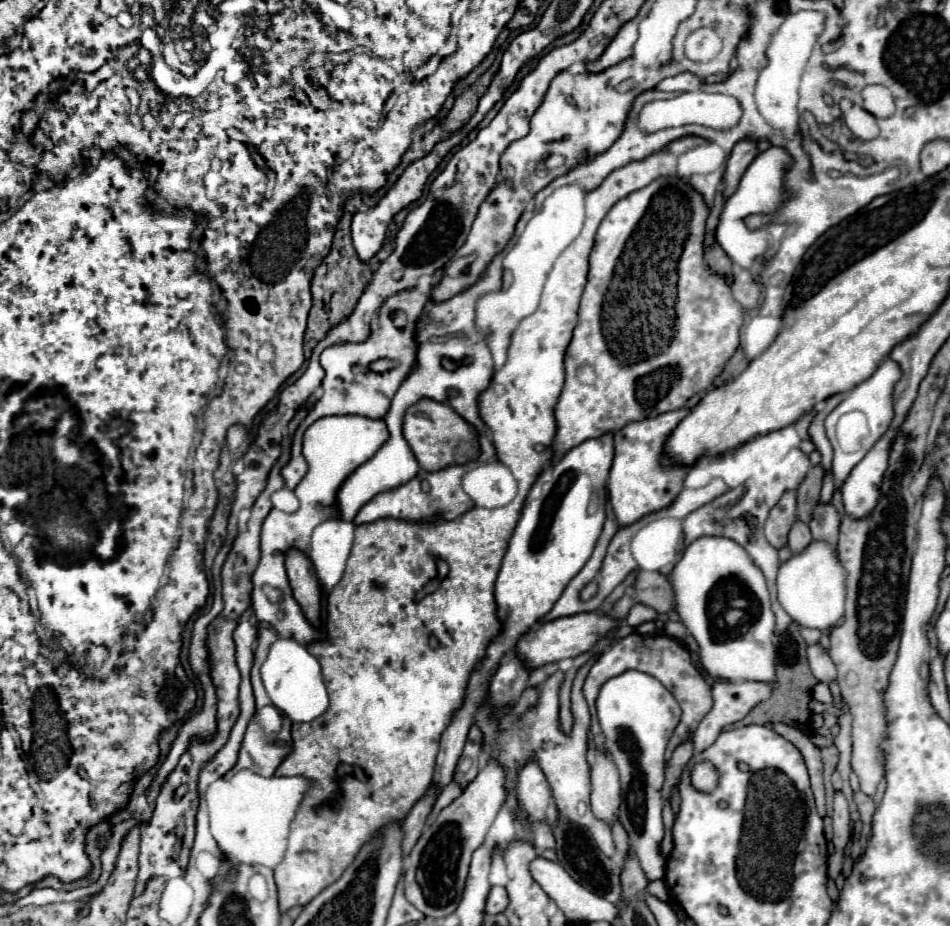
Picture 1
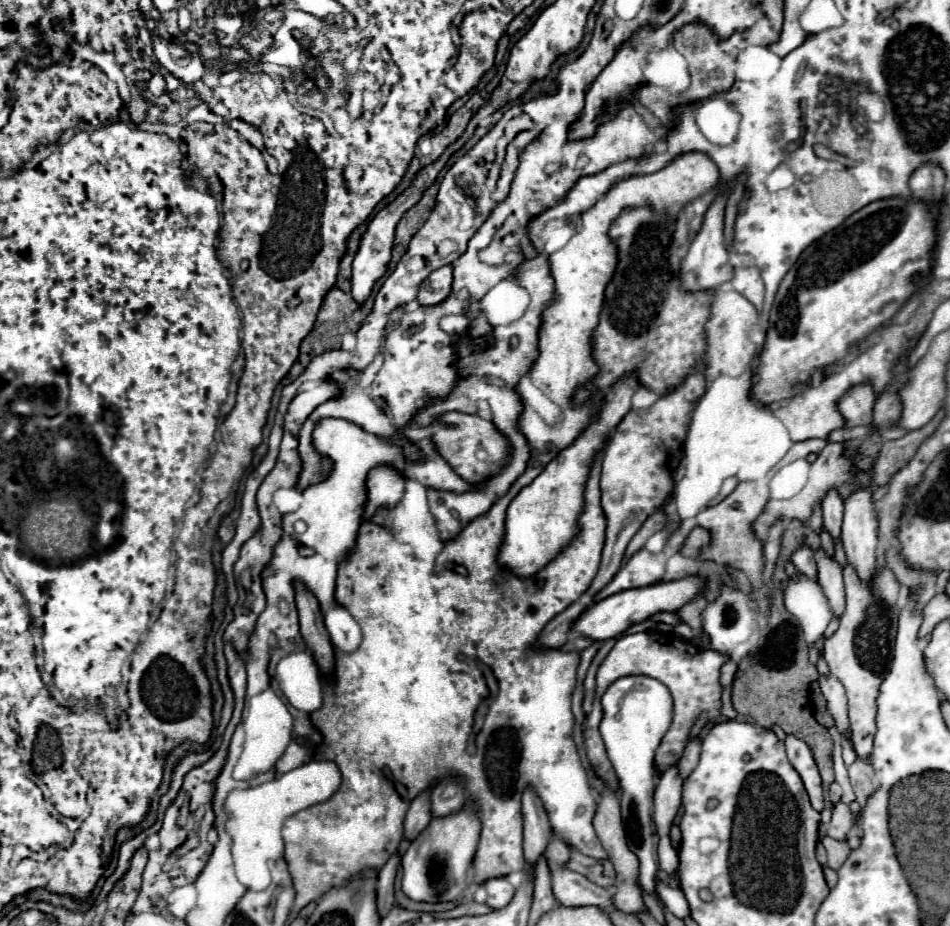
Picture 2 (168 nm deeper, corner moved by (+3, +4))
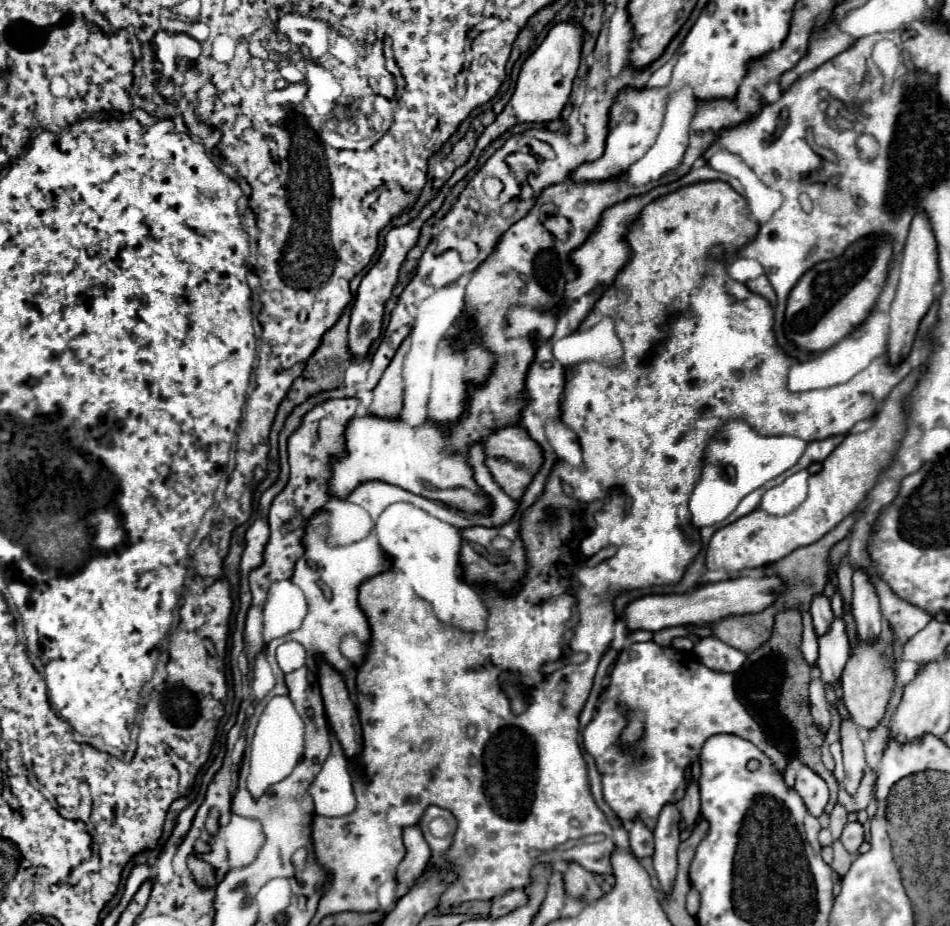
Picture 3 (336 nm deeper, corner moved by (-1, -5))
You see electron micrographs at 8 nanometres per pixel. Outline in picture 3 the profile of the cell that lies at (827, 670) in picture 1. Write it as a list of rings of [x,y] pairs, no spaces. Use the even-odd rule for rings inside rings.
[[[849,718],[841,720],[841,746],[843,746],[843,764],[845,764],[843,786],[849,794],[853,794],[867,764],[865,764],[863,740],[857,736],[857,730],[853,728],[853,722]]]

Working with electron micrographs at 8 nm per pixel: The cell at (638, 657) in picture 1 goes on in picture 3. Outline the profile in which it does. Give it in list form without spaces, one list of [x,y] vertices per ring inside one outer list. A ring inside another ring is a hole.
[[[641,642],[641,644],[631,644],[629,648],[621,650],[615,668],[611,672],[611,684],[607,688],[607,700],[599,706],[597,714],[589,722],[589,726],[583,732],[583,748],[589,752],[595,762],[597,770],[603,780],[603,796],[605,802],[611,806],[611,810],[621,818],[621,820],[633,820],[637,814],[641,820],[653,830],[655,820],[663,804],[667,800],[681,800],[683,790],[685,790],[685,772],[691,766],[691,762],[699,756],[705,740],[713,734],[737,734],[741,738],[751,740],[757,748],[761,748],[775,764],[779,772],[785,770],[785,760],[783,754],[767,740],[765,732],[757,724],[757,720],[743,708],[743,704],[735,696],[735,686],[733,686],[733,674],[729,672],[717,672],[695,660],[691,654],[683,654],[671,646],[661,648],[655,642]],[[633,708],[641,710],[645,716],[645,736],[639,744],[639,752],[643,758],[635,760],[633,754],[625,754],[619,748],[619,734],[625,728],[625,718],[623,710]]]

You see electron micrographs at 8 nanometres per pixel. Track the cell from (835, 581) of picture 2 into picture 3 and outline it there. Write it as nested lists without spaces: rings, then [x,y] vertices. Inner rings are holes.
[[[835,616],[829,630],[819,636],[819,668],[821,678],[827,684],[835,684],[843,672],[843,664],[849,656],[849,636],[845,628],[845,620],[841,616]]]

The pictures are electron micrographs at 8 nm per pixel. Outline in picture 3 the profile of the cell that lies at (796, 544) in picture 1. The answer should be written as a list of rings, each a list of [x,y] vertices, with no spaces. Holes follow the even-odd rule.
[[[817,592],[811,600],[811,616],[813,616],[813,626],[815,626],[815,634],[821,636],[823,632],[827,632],[827,624],[831,624],[833,620],[833,612],[831,612],[831,604],[829,598],[823,592]]]

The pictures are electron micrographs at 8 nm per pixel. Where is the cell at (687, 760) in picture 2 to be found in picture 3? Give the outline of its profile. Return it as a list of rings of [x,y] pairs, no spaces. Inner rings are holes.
[[[695,780],[689,782],[689,786],[685,790],[685,796],[679,802],[679,806],[681,806],[681,816],[687,822],[687,826],[689,828],[695,826],[697,816],[699,816],[699,786],[697,786]]]

